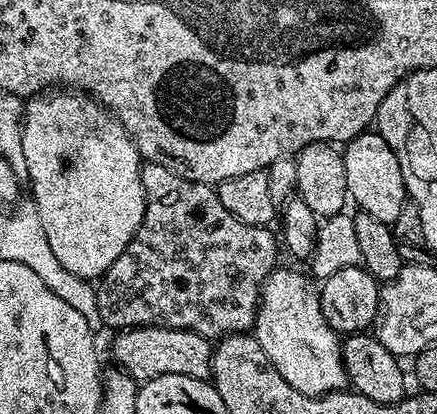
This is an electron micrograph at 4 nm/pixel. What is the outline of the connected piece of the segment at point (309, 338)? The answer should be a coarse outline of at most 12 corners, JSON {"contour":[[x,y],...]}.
{"contour":[[277,267],[254,336],[290,387],[343,390],[341,338],[317,286]]}

